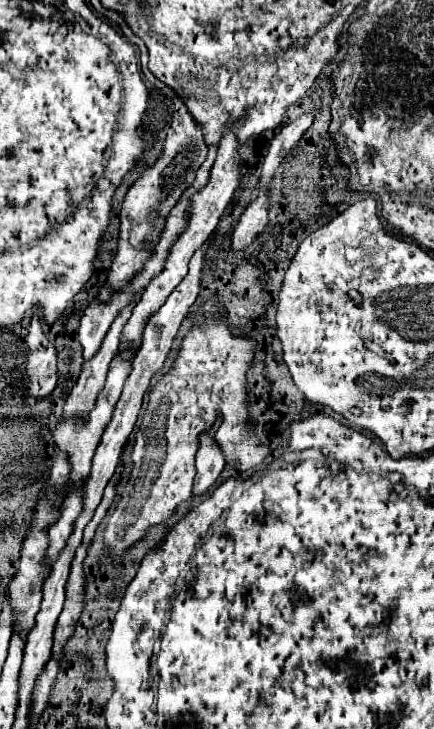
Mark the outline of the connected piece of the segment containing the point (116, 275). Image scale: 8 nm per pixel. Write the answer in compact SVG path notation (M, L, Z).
M176 99L174 103L176 113L172 115L170 129L164 139L164 149L158 155L156 163L148 167L128 189L122 209L120 209L120 235L118 235L118 249L112 259L112 267L108 271L106 287L100 289L100 297L108 299L112 289L120 289L130 281L130 277L138 271L142 271L144 261L150 257L154 245L160 239L160 233L164 229L164 219L170 213L170 209L178 203L184 189L194 181L194 175L202 161L208 155L208 147L202 139L202 131L196 127L194 119L190 117L186 105Z

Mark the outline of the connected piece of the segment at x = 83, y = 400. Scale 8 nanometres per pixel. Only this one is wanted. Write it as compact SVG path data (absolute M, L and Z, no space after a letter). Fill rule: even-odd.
M142 291L134 297L132 305L124 307L118 317L114 319L112 327L108 329L104 341L102 341L102 349L96 353L94 359L86 361L84 367L82 367L82 373L78 377L78 383L74 385L74 389L70 391L66 403L64 403L64 413L66 415L80 415L82 419L86 419L86 415L94 409L94 403L96 403L96 395L98 391L104 387L104 379L106 379L106 373L108 373L108 363L112 361L112 357L116 355L118 351L118 343L120 343L120 333L122 333L122 327L126 325L126 321L130 319L130 313L132 309L136 307L136 303L140 301L140 295Z

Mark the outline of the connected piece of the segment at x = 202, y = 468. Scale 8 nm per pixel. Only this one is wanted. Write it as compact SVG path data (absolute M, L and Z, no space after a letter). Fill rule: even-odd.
M210 433L202 435L200 437L200 449L196 453L196 477L194 477L194 495L204 495L214 483L216 479L220 477L224 469L224 457L222 457L222 451L218 449L218 445L214 445L214 437Z

